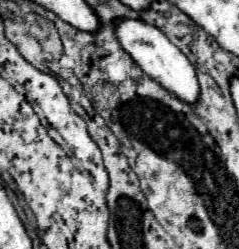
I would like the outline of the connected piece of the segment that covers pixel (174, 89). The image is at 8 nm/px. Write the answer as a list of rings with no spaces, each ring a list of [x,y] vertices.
[[[117,19],[115,21],[115,35],[117,35],[121,47],[133,57],[133,61],[151,79],[155,79],[161,87],[165,87],[167,91],[171,91],[173,95],[177,95],[185,103],[195,103],[197,101],[199,83],[197,83],[197,75],[195,75],[193,65],[181,53],[181,49],[167,39],[167,35],[159,27],[153,27],[145,21],[141,21],[141,19]]]

